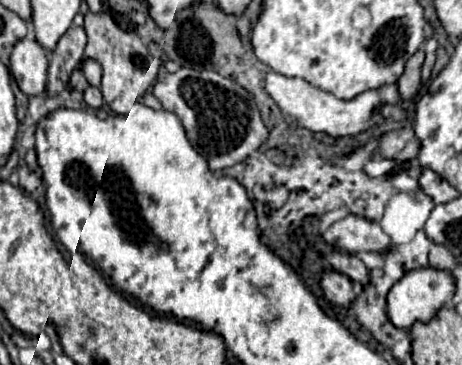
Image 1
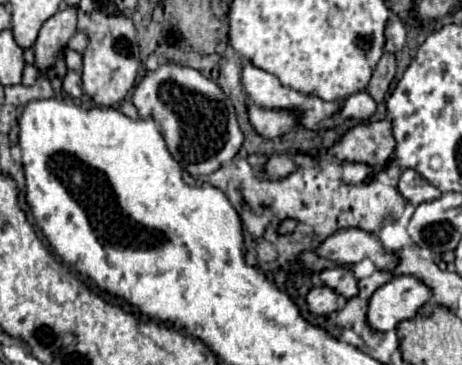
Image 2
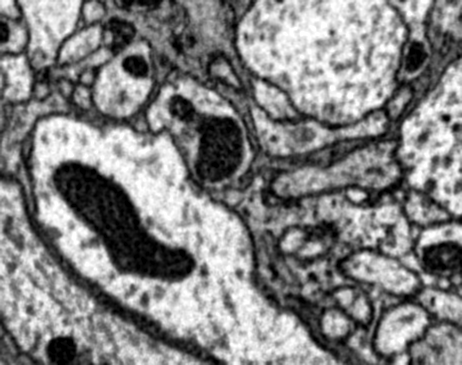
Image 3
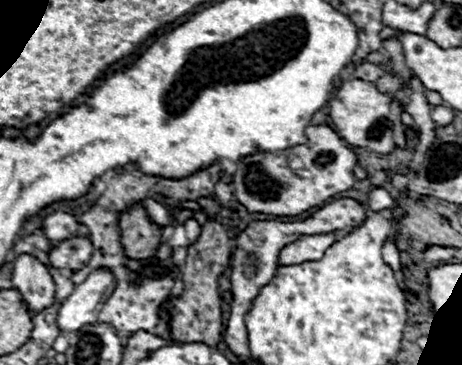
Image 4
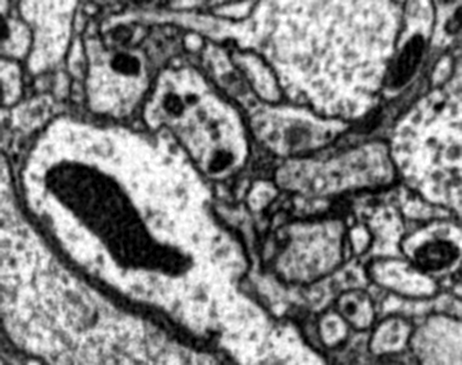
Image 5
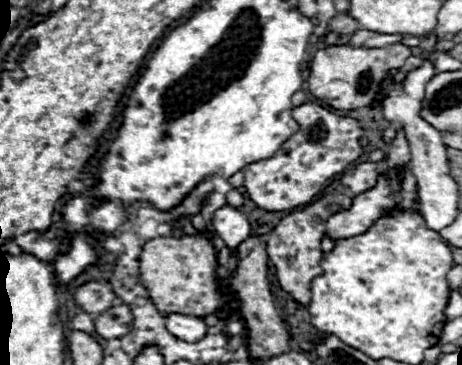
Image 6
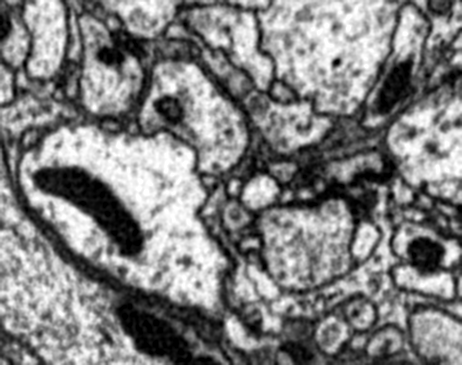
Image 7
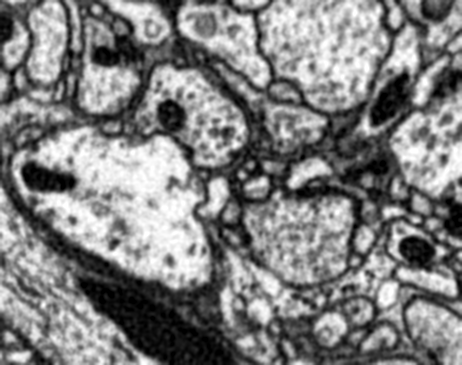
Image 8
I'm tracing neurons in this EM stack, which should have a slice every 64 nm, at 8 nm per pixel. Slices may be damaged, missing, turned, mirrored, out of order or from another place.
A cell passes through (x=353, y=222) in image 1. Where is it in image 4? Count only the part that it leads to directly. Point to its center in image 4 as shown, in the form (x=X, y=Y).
(x=83, y=305)

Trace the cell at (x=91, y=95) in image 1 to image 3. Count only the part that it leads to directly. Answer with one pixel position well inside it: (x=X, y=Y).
(x=81, y=97)

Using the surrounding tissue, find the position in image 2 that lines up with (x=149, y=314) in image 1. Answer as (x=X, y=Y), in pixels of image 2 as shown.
(x=130, y=317)

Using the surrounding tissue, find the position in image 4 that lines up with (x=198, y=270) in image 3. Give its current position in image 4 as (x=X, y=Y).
(x=161, y=120)

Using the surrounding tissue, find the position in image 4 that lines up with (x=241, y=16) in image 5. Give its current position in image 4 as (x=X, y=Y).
(x=383, y=251)

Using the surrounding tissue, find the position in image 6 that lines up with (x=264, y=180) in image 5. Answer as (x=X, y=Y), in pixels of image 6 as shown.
(x=243, y=228)

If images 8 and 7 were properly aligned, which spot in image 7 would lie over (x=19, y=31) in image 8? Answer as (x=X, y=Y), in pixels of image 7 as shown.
(x=16, y=31)

